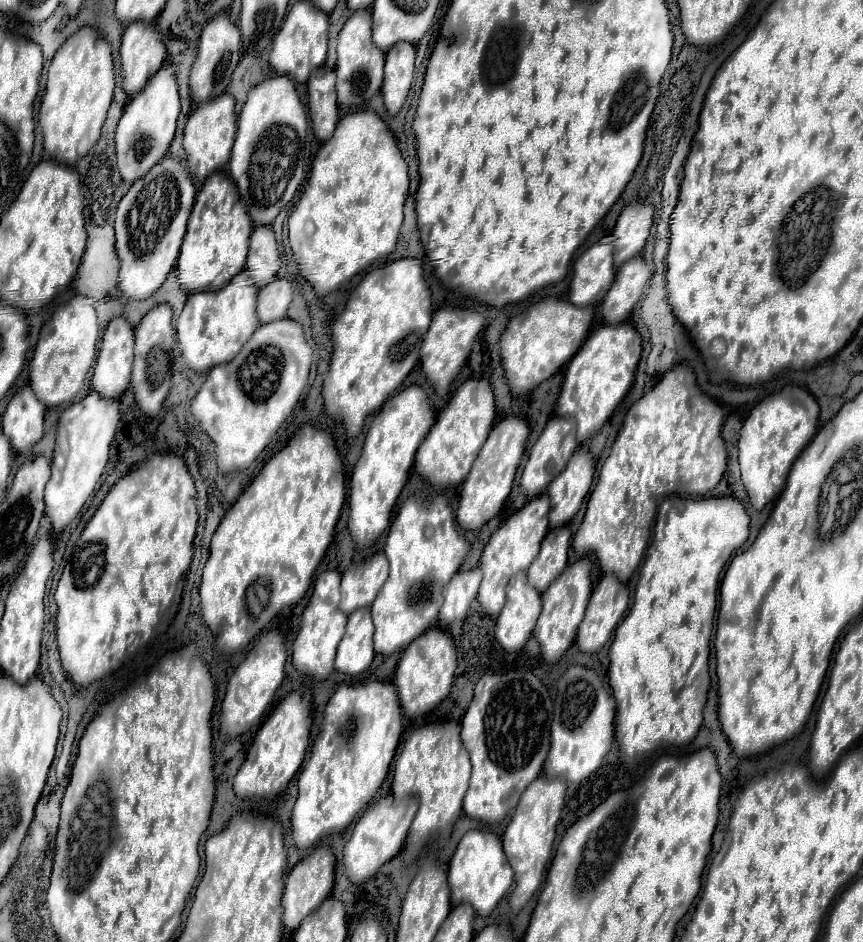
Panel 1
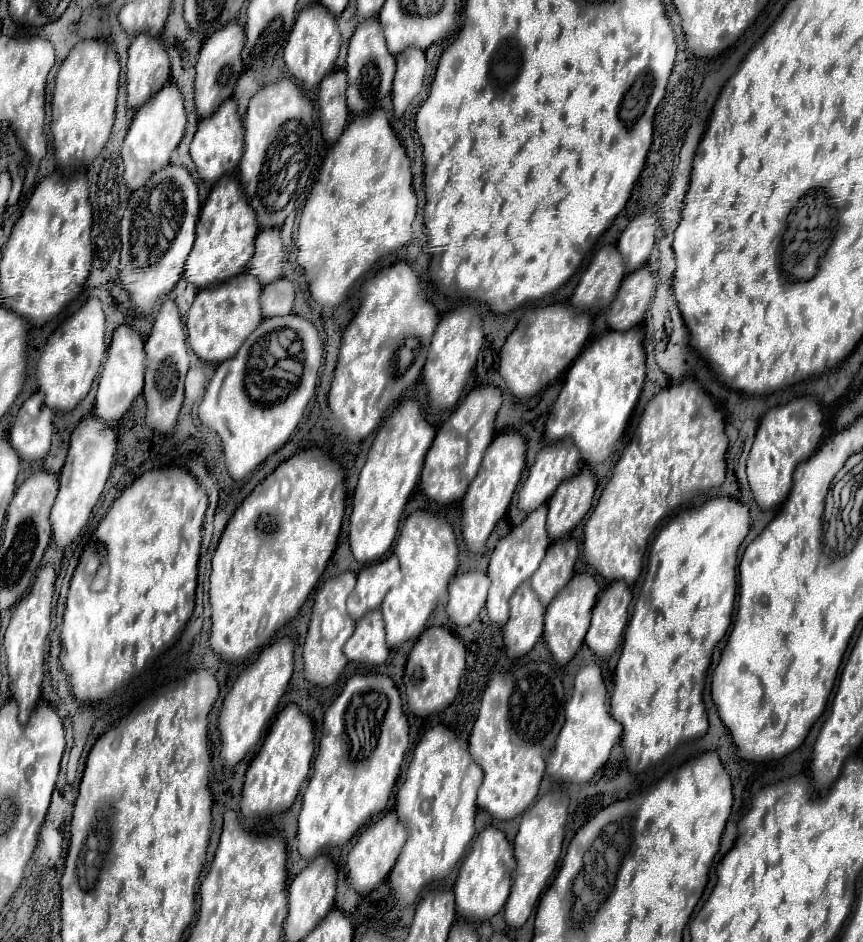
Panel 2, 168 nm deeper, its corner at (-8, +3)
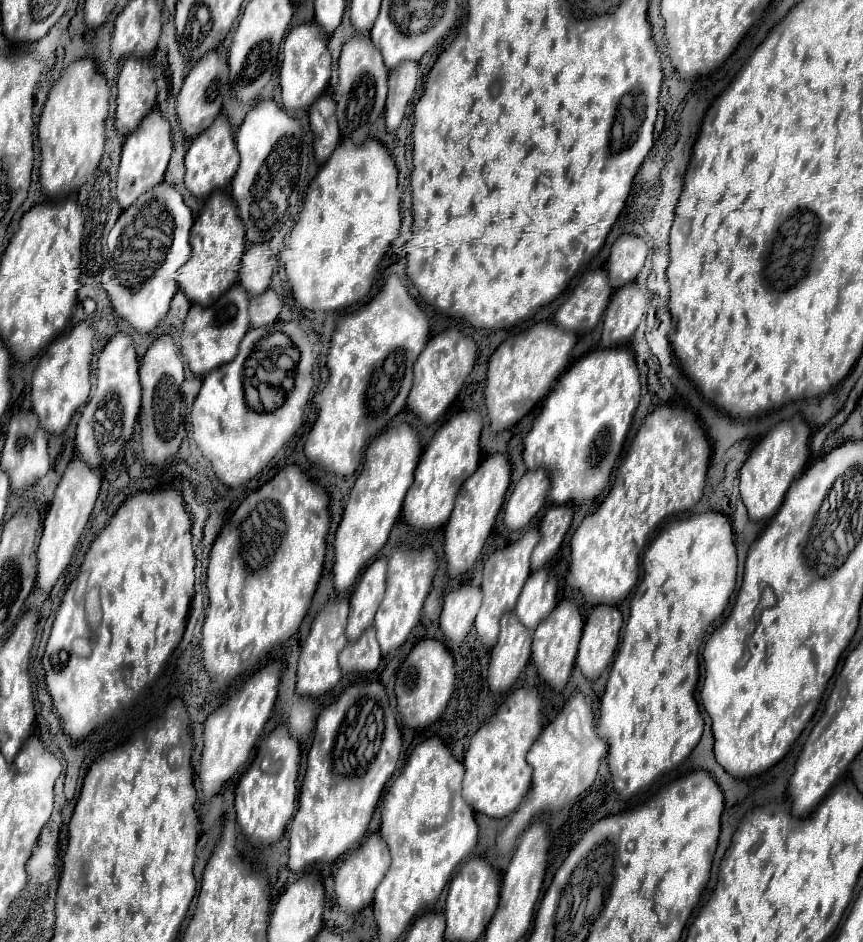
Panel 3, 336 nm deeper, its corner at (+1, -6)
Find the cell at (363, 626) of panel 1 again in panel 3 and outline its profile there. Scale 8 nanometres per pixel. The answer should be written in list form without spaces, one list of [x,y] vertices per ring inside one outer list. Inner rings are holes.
[[[369,627],[357,641],[347,643],[347,647],[339,655],[339,665],[345,673],[375,671],[379,667],[379,661],[381,661],[381,651],[373,627]]]

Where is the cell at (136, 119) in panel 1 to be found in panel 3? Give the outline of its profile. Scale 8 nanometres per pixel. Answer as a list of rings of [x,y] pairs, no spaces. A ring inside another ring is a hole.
[[[153,109],[139,125],[135,133],[131,133],[123,145],[121,151],[121,165],[117,175],[117,201],[123,209],[133,205],[141,193],[147,189],[153,189],[163,181],[169,157],[171,157],[171,127],[167,119],[159,113],[159,109]]]

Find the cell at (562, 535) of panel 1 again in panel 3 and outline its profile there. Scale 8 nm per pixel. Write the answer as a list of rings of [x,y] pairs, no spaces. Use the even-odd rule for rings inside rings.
[[[547,569],[531,573],[519,595],[515,615],[533,633],[557,605],[557,577]]]

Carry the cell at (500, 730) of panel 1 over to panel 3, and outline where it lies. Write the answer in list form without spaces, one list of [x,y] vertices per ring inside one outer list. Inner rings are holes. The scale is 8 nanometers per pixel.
[[[535,689],[513,691],[497,713],[479,727],[479,731],[471,737],[463,759],[463,797],[473,811],[501,819],[519,807],[531,785],[531,765],[527,765],[525,755],[539,737],[541,729],[541,697]]]

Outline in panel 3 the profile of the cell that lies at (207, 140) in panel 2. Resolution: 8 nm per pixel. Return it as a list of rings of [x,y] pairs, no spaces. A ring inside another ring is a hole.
[[[219,115],[209,129],[205,129],[199,137],[193,139],[187,155],[185,155],[185,187],[195,197],[207,197],[213,189],[225,189],[229,187],[237,167],[239,167],[239,151],[235,147],[233,131],[225,115]]]

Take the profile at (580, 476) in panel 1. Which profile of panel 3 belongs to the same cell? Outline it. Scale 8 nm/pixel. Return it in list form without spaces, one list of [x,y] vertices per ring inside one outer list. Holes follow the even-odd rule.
[[[551,505],[541,519],[539,533],[541,539],[531,555],[531,569],[541,569],[561,547],[563,537],[573,521],[571,505]]]

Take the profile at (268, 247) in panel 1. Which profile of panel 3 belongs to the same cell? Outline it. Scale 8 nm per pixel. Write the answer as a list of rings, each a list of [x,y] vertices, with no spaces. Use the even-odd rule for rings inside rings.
[[[267,243],[251,245],[241,261],[239,269],[239,281],[243,289],[249,295],[259,295],[265,293],[271,285],[271,275],[273,275],[273,253]]]

